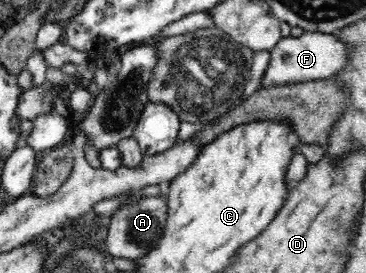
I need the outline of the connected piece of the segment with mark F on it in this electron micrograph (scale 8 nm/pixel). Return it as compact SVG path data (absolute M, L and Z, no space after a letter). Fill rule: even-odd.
M305 31L299 37L282 36L275 47L270 49L270 61L261 85L285 85L331 78L345 67L346 49L334 34Z

